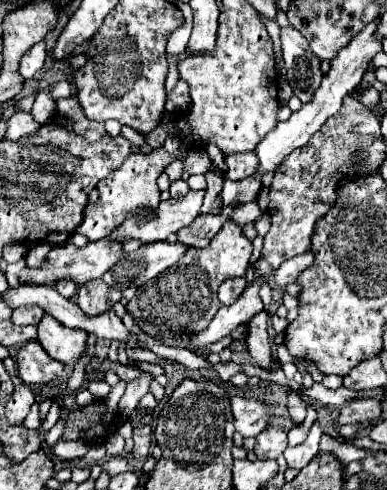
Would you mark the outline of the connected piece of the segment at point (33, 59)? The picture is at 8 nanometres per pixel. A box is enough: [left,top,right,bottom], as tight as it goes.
[20,42,46,80]

